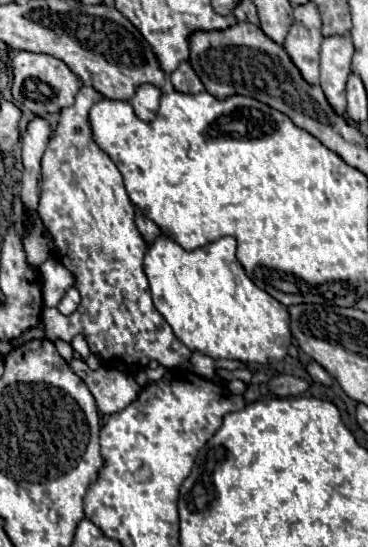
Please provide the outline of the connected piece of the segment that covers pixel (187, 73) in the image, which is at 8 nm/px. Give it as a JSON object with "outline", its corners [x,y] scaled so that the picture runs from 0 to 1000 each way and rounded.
{"outline":[[[495,113],[484,121],[484,128],[473,128],[462,135],[462,150],[467,150],[473,165],[484,165],[495,172],[543,172],[543,168],[554,168],[554,154],[543,150],[543,143],[533,139],[533,132],[522,128],[522,121],[511,113]]]}

